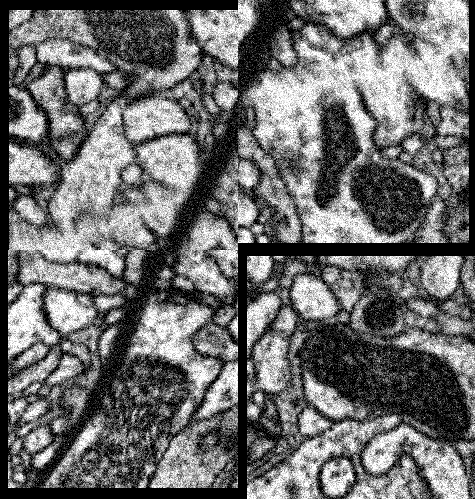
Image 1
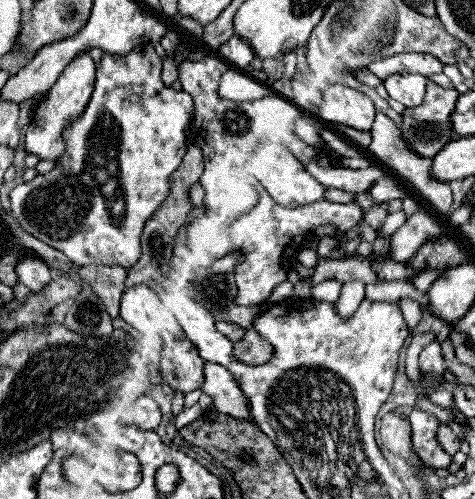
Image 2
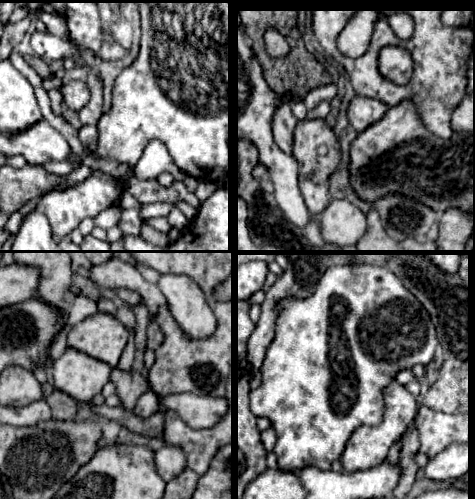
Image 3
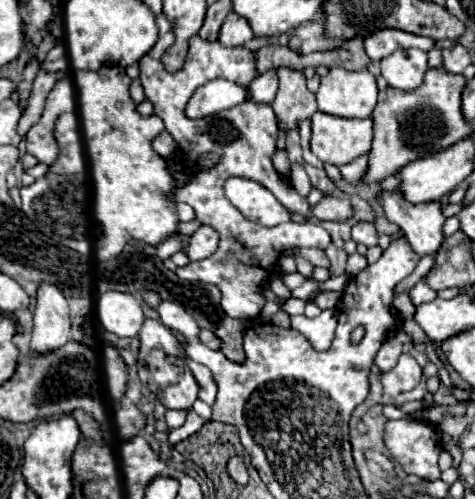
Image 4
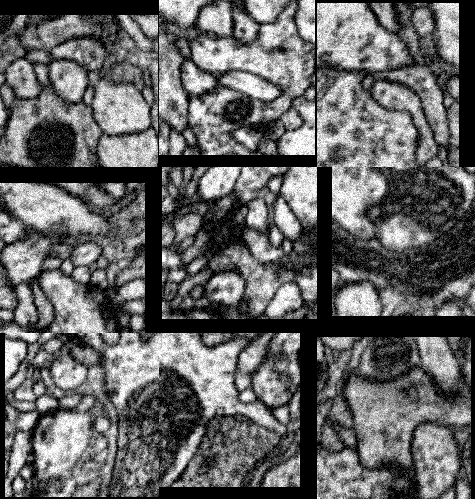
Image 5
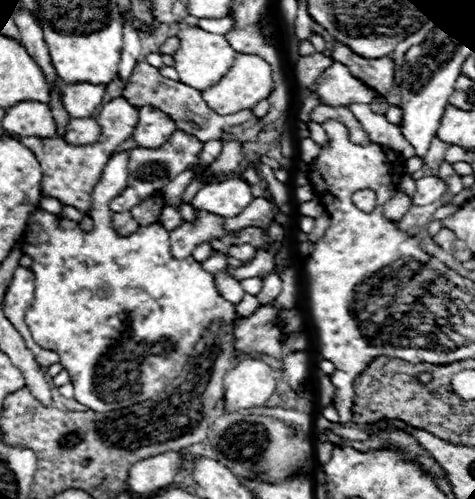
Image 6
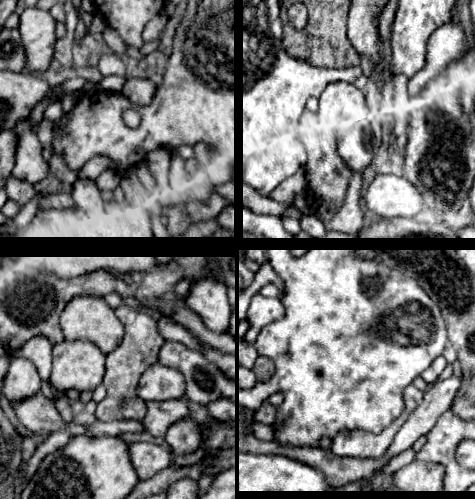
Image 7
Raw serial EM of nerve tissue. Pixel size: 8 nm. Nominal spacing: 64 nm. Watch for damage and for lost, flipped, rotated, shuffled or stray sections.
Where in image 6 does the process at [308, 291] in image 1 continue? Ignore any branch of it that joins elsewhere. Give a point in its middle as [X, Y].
[251, 382]

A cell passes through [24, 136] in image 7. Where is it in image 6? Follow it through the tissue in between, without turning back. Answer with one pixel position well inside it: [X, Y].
[337, 88]

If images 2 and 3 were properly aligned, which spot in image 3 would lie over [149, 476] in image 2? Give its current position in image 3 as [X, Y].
[368, 50]

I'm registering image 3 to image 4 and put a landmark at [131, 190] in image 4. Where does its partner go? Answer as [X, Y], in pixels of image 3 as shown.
[296, 340]

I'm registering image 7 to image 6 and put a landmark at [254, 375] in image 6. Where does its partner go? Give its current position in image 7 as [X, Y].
[373, 198]

